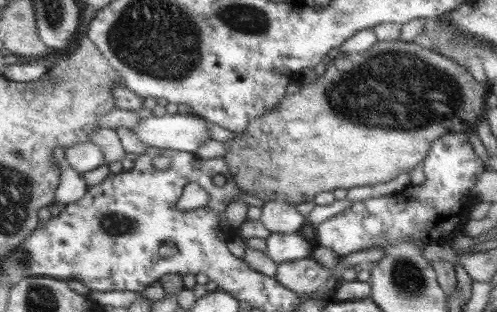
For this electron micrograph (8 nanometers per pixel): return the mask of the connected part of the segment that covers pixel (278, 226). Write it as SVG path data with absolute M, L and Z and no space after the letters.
M268 201L262 204L260 218L257 219L270 232L287 233L299 231L307 222L294 207L286 201Z

